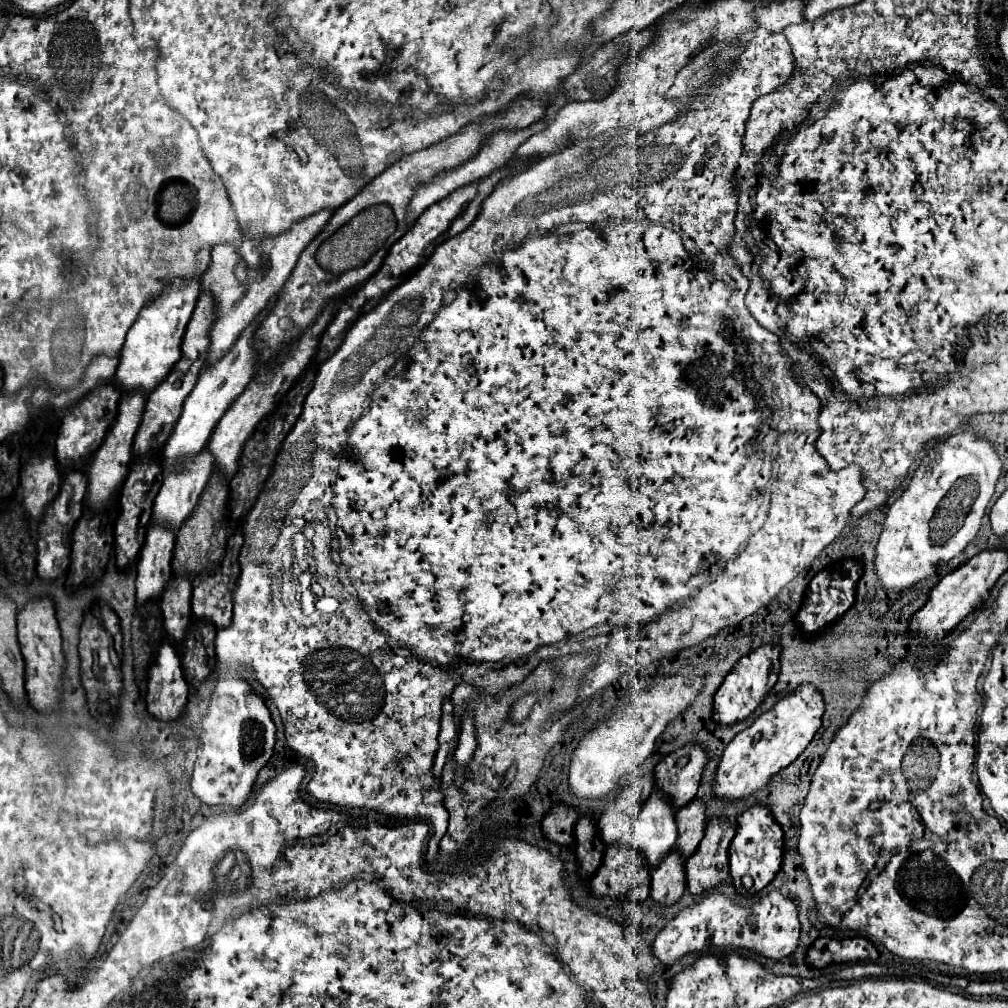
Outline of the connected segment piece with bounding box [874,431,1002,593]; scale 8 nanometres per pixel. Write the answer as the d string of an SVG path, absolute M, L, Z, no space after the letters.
M970 431L946 439L924 457L908 489L888 509L876 545L874 571L884 591L912 589L918 581L934 575L944 561L948 563L966 549L980 529L1000 467L994 445Z

